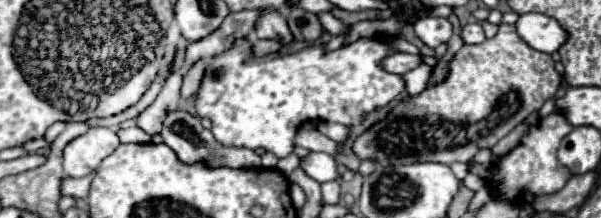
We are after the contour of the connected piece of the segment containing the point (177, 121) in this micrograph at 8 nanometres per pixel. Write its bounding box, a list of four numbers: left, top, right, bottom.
[162,110,260,168]

